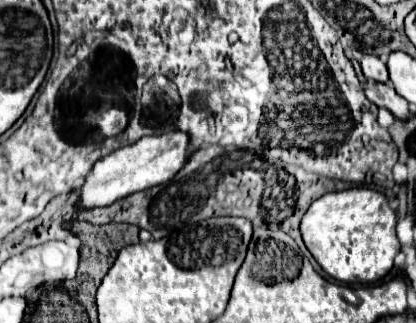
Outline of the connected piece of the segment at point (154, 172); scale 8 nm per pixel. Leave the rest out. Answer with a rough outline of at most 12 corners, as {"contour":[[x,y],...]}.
{"contour":[[189,134],[145,136],[95,162],[77,208],[165,184],[193,156]]}

